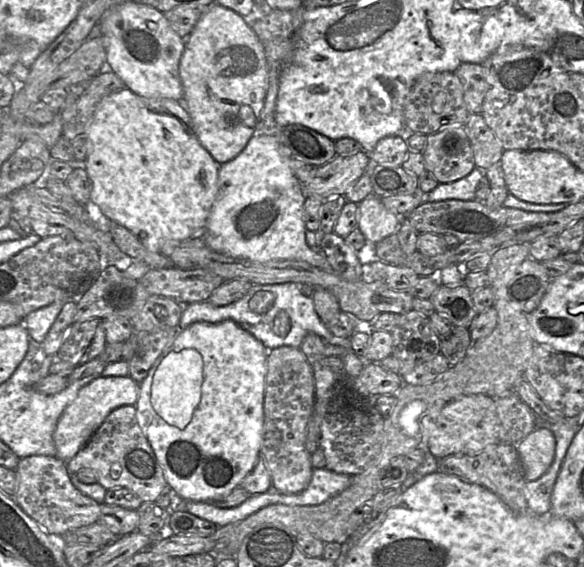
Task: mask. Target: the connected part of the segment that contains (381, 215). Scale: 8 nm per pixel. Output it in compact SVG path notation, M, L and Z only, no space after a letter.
M372 193L358 204L358 228L367 243L376 244L398 231L402 217L390 212L381 198Z

